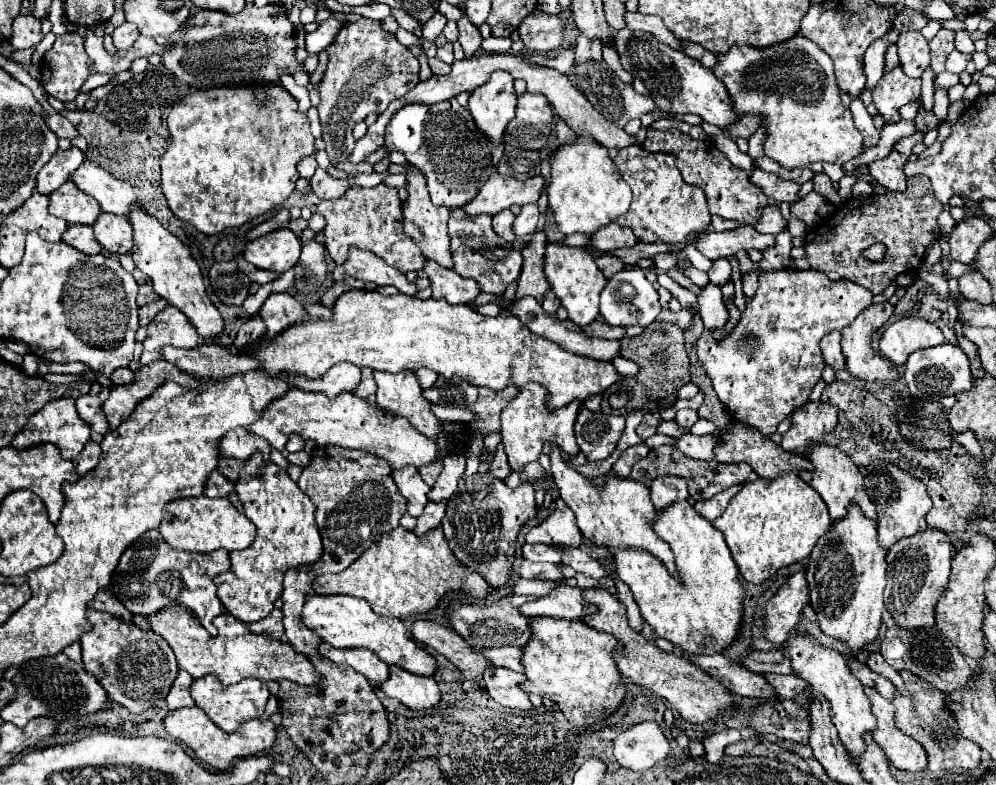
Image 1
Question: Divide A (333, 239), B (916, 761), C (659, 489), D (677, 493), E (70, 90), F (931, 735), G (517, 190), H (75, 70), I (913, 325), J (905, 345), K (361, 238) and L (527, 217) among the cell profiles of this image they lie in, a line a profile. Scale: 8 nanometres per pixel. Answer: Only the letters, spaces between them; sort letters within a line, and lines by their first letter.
A K
B
C D
E H
F
G
I J
L

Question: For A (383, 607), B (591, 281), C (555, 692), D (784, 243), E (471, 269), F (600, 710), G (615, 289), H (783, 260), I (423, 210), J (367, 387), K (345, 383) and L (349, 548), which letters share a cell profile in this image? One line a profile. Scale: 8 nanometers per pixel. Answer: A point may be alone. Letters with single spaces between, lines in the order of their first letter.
A
B
C F
D H
E
G
I
J
K
L

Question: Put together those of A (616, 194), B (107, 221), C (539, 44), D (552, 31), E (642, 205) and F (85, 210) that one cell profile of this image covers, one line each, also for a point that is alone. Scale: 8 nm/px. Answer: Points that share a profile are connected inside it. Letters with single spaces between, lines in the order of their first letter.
A
B
C D
E
F

